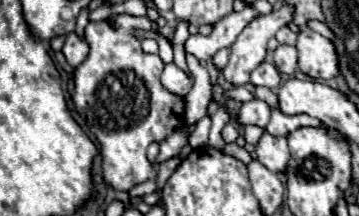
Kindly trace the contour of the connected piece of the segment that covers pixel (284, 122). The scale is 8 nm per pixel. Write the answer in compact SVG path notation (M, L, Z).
M274 108L266 130L268 130L272 136L286 136L286 134L294 132L294 130L300 128L300 126L320 128L322 124L320 124L318 120L310 118L310 116L286 116L286 114L282 114L282 112L278 112L278 110Z

